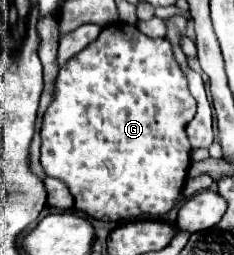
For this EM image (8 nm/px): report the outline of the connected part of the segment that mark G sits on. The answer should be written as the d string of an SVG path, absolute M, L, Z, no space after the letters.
M115 22L109 24L101 30L99 38L95 42L91 42L85 50L81 50L75 54L61 70L59 76L55 80L55 98L49 104L49 110L45 112L43 118L43 128L41 128L41 166L45 170L47 176L59 178L69 186L69 192L75 198L75 208L93 216L93 218L101 218L101 220L123 220L123 218L153 218L153 216L163 216L167 214L171 208L175 208L183 184L187 180L187 172L189 172L189 150L191 144L187 140L185 134L185 126L193 120L197 112L197 100L189 94L189 84L185 78L185 72L181 70L181 66L177 66L177 60L173 60L173 46L167 38L147 38L143 32L137 30L137 26L131 24L123 24L123 22Z

